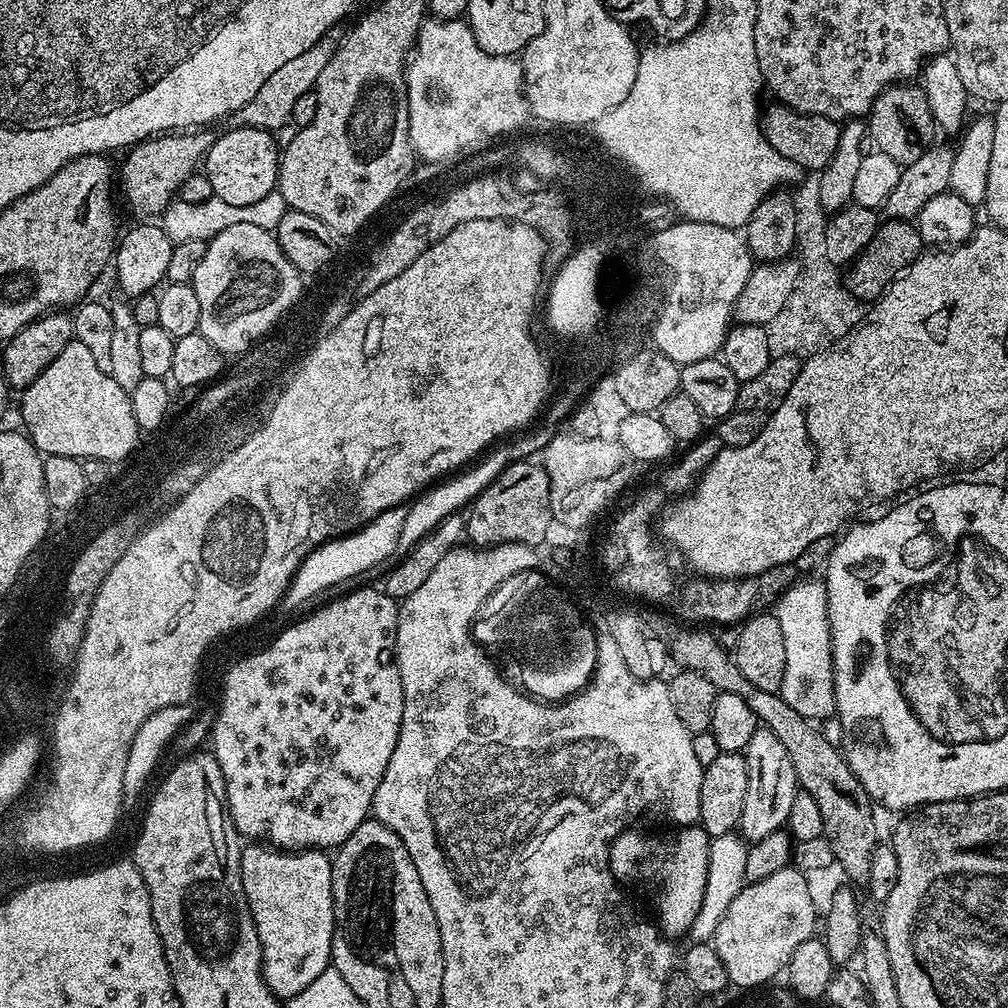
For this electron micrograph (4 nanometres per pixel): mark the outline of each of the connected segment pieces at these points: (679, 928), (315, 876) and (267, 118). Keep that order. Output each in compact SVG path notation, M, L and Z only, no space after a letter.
M684 826L664 848L660 836L629 830L612 840L608 851L608 869L621 885L645 884L652 888L652 904L656 907L655 923L669 938L691 933L692 923L704 901L710 871L710 837L699 826Z
M252 842L240 853L240 877L262 946L264 984L277 998L302 994L332 963L332 860L324 850L281 850Z
M341 25L332 27L305 53L298 54L291 61L287 61L281 69L274 70L274 73L270 74L263 82L254 98L233 115L233 125L235 127L266 129L271 132L277 131L276 128L280 128L284 124L287 125L291 121L294 103L302 95L315 89L319 75L322 74L327 63L337 52L339 43L345 34L345 29Z

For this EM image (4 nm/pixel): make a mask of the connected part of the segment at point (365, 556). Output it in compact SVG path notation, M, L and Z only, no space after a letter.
M403 505L391 508L384 511L368 525L364 525L359 531L343 537L335 537L317 547L306 559L301 561L299 570L292 576L282 597L283 608L301 609L306 599L313 594L318 594L318 591L324 590L326 586L342 582L345 578L357 579L358 575L376 567L389 557L391 559L395 555L398 537L402 534L407 512Z

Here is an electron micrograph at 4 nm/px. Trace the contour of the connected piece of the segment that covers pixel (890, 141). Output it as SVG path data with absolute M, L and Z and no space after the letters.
M908 82L903 86L887 88L872 103L866 117L866 132L874 143L875 151L889 155L898 165L918 162L922 154L928 151L933 143L932 135L938 132L938 127L932 117L931 108L927 102L927 94L923 87Z

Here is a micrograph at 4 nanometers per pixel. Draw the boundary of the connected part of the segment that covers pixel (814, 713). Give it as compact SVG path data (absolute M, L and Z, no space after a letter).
M808 578L803 582L798 582L788 589L774 605L774 615L778 622L779 629L782 630L782 646L785 647L786 662L784 663L783 687L789 688L792 692L797 692L804 699L802 711L809 720L819 721L820 708L831 709L834 701L829 689L816 688L816 680L820 684L827 685L832 676L832 647L828 634L828 599L824 593L824 585L819 579Z

